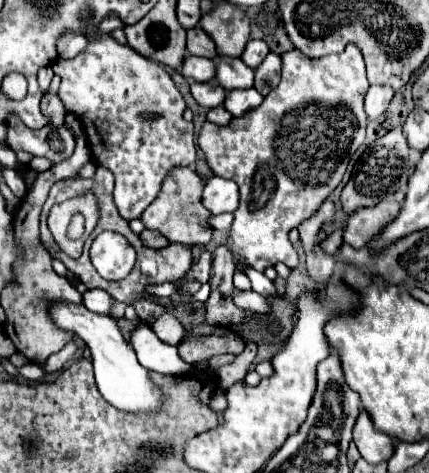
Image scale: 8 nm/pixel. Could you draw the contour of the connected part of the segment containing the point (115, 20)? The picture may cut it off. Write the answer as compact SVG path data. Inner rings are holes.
M108 16L108 18L104 18L104 22L98 26L98 32L100 32L100 34L110 34L110 32L116 30L116 28L124 28L122 20L120 20L118 16Z

